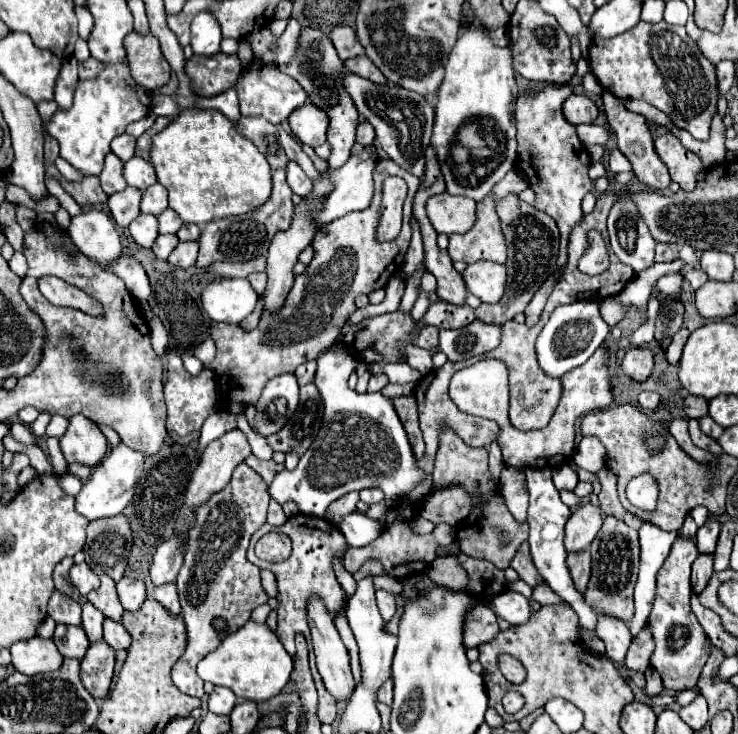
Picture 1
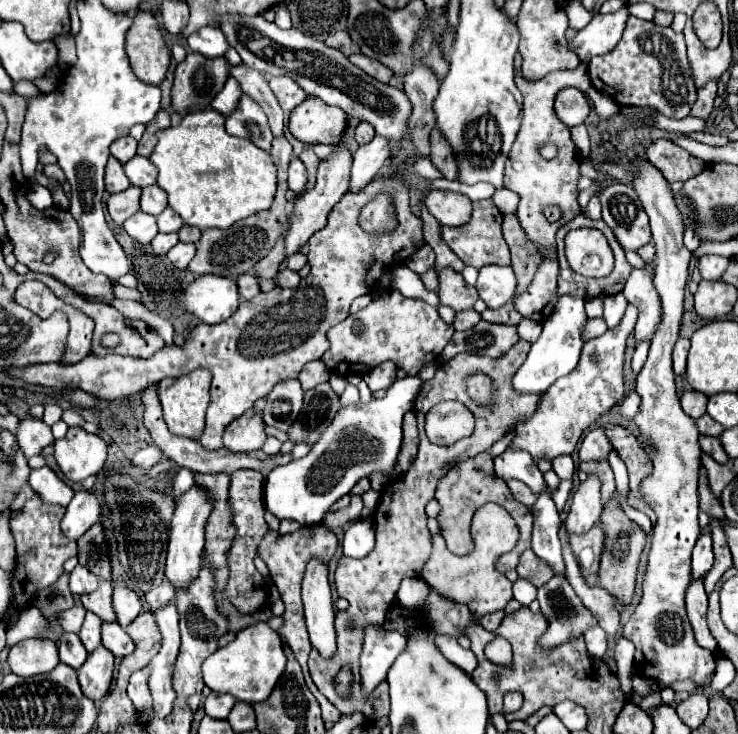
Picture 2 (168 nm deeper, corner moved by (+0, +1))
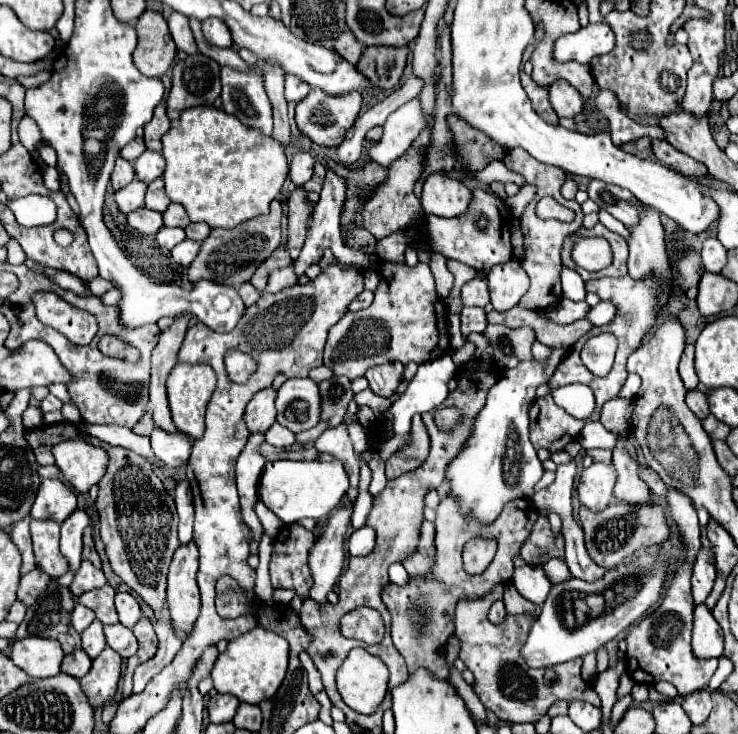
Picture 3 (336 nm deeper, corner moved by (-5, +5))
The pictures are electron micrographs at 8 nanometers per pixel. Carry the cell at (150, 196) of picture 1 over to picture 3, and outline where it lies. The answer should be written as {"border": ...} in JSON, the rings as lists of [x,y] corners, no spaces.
{"border":[[[161,178],[153,180],[147,188],[147,194],[145,194],[145,206],[151,210],[157,210],[157,212],[163,212],[169,204],[171,204],[171,200],[165,196],[163,180]]]}

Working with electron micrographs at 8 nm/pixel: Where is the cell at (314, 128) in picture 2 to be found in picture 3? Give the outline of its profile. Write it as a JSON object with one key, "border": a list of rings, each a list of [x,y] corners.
{"border":[[[311,90],[297,104],[295,122],[297,122],[297,128],[301,130],[301,134],[311,138],[315,144],[335,148],[345,140],[345,134],[353,126],[359,110],[361,110],[361,94],[359,92],[357,94],[343,94],[343,96],[333,98],[333,96],[325,94],[323,90]]]}

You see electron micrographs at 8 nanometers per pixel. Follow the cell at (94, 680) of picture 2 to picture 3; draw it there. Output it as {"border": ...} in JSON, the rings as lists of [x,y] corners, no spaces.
{"border":[[[109,646],[93,660],[89,674],[81,678],[81,690],[85,692],[87,700],[93,708],[103,706],[109,702],[117,692],[117,682],[121,676],[121,658],[113,654]]]}

